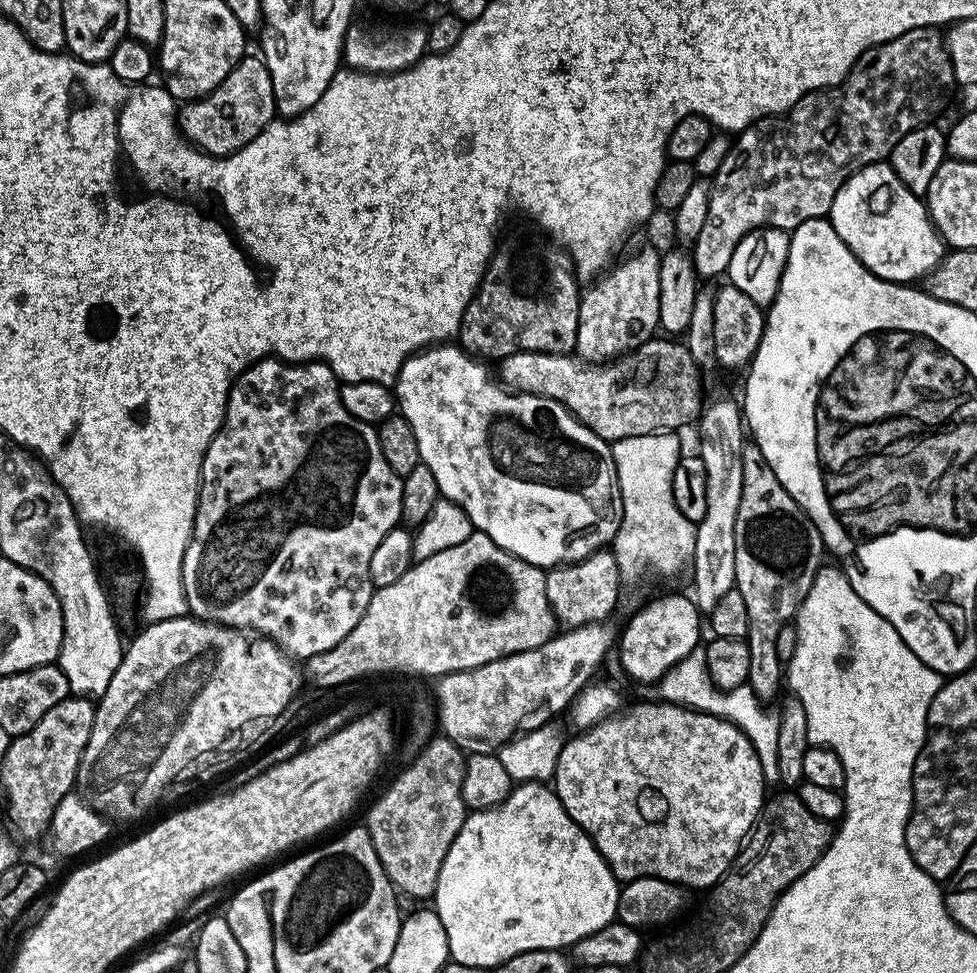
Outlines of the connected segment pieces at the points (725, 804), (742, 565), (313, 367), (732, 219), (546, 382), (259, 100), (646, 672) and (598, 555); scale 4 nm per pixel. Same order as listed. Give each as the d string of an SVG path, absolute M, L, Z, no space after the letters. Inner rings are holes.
M655 703L636 704L628 709L625 707L615 715L598 722L592 728L583 729L573 740L572 737L565 739L562 754L558 754L554 791L556 797L562 802L566 814L570 814L570 818L574 818L574 822L594 842L594 846L608 863L608 869L614 873L617 881L627 882L653 876L668 880L672 884L679 884L688 890L691 888L707 890L717 884L737 863L735 862L736 855L739 854L744 839L746 841L749 839L752 829L756 827L756 819L760 816L760 811L764 809L766 781L762 774L762 762L758 762L758 754L750 738L746 738L746 734L738 725L705 712L686 708L683 704Z
M754 442L745 443L742 450L742 502L738 502L738 522L734 522L734 574L736 589L746 602L746 611L750 618L750 630L747 634L750 650L750 674L748 689L757 700L769 702L782 692L782 681L786 676L785 665L778 658L778 630L782 630L795 617L800 603L810 594L810 586L819 574L823 554L826 551L822 534L814 526L812 519L800 509L798 502L778 482L774 470L764 461L764 455Z
M279 358L257 360L255 364L250 365L245 372L241 372L236 377L236 381L233 382L232 389L228 395L228 406L224 409L222 426L215 438L210 442L210 446L206 450L204 461L200 467L200 499L196 501L196 517L194 518L194 526L192 527L192 537L186 546L186 554L182 562L182 582L184 583L188 611L191 615L195 616L197 620L205 620L211 624L221 624L227 628L235 628L237 630L249 630L248 628L253 628L256 631L253 633L271 640L279 648L283 648L289 656L300 662L307 662L311 656L317 656L334 646L338 646L338 642L342 642L342 638L346 638L346 634L350 634L350 630L354 630L354 626L358 626L358 618L362 618L362 614L366 614L366 606L370 602L374 591L372 579L370 578L370 558L373 556L378 542L382 542L382 538L386 538L386 534L390 534L390 530L397 527L402 520L400 511L402 510L403 479L398 474L394 474L394 470L390 470L390 466L386 462L386 457L382 455L382 446L378 442L377 429L371 424L354 418L354 414L350 414L350 410L346 410L346 406L342 406L342 402L340 401L340 386L341 381L337 380L336 375L332 373L332 367L329 364L323 362L289 362Z
M939 27L919 28L918 30L910 30L885 44L875 44L873 48L866 50L860 55L858 62L854 62L854 66L848 71L848 76L841 84L835 84L832 88L820 88L817 92L808 92L793 108L787 108L780 115L767 116L761 120L755 120L749 128L745 128L739 133L740 137L735 137L733 146L726 154L726 158L722 158L722 166L718 166L715 176L711 177L710 187L712 193L708 199L706 222L702 226L699 238L692 240L690 244L692 265L696 267L697 277L723 277L727 273L728 263L738 246L738 242L748 232L752 232L753 229L764 228L764 220L770 220L770 228L791 230L794 228L794 208L798 208L796 212L800 212L800 214L808 214L808 220L819 220L827 217L831 213L832 203L840 187L858 170L862 170L871 164L887 161L891 157L894 146L898 146L898 142L902 142L902 138L906 138L906 134L910 134L910 130L914 130L918 126L927 124L933 118L936 118L932 116L938 115L943 110L944 103L952 96L952 88L954 89L955 84L956 76L952 72L952 63L948 57L946 40L942 35L941 29Z
M653 338L646 341L642 346L633 349L632 352L623 353L607 362L589 362L580 359L575 354L550 354L549 352L519 352L518 354L510 354L506 359L499 361L498 379L501 384L507 386L513 392L525 392L526 394L538 394L545 396L551 400L557 400L562 406L566 406L566 410L570 410L570 414L574 414L574 418L578 418L590 430L594 430L594 434L598 434L598 438L613 442L615 440L634 438L636 435L653 435L655 432L667 432L669 430L680 430L683 424L688 424L697 419L702 411L702 404L684 404L684 392L690 390L690 400L694 400L692 394L692 371L697 368L694 358L688 352L688 345L683 342L677 342L675 339L664 338L668 340L660 340L661 338Z
M245 55L230 70L227 78L208 96L185 103L178 112L178 123L185 140L210 156L229 156L246 146L272 123L276 111L276 95L270 70L259 55Z
M691 595L662 596L636 612L618 636L623 675L642 683L659 682L678 662L685 660L691 652L697 651L700 640L702 613L696 607Z
M610 550L595 552L573 564L559 564L546 572L546 598L556 615L557 625L565 629L607 621L620 600L620 588L618 564Z

